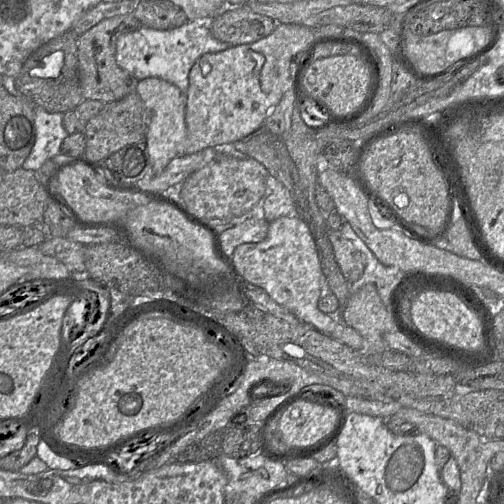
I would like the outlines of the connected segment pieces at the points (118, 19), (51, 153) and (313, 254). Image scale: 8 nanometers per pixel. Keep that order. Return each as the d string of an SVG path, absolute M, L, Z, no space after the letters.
M125 14L106 18L78 37L77 52L84 99L110 103L135 92L139 80L117 65L115 51L119 36L140 26L133 14Z
M34 106L34 114L35 142L21 168L37 172L47 160L61 153L62 142L69 134L63 126L64 113L48 112L40 106Z
M300 215L284 216L269 222L264 240L239 245L231 258L246 283L262 289L272 301L293 313L300 321L354 350L364 349L363 337L343 321L341 314L328 315L318 308L318 301L326 291L326 277L314 237Z

